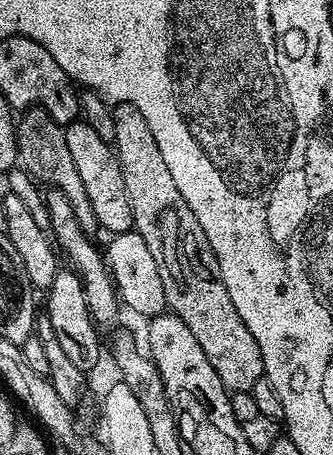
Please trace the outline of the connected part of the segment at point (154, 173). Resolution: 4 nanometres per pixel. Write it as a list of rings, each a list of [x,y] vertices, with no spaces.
[[[125,102],[112,108],[112,116],[116,157],[122,166],[122,178],[126,178],[130,210],[134,210],[132,226],[142,234],[146,246],[150,246],[150,254],[154,254],[154,262],[158,262],[171,315],[186,322],[190,334],[202,346],[202,354],[214,366],[214,374],[218,374],[229,393],[251,392],[254,382],[265,379],[258,342],[254,342],[254,334],[246,330],[246,322],[238,318],[238,310],[234,310],[234,302],[226,294],[214,250],[210,250],[210,242],[206,242],[194,210],[178,194],[178,186],[174,186],[174,178],[170,178],[170,170],[158,151],[158,142],[154,142],[154,134],[141,112]]]

